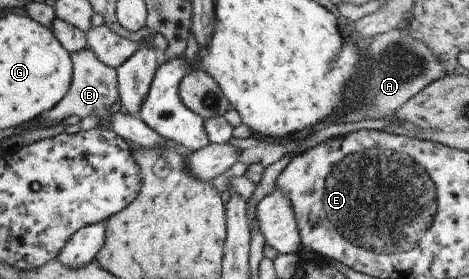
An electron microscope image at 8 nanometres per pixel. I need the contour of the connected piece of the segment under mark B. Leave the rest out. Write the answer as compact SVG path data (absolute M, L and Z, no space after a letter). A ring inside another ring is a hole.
M87 47L71 53L70 59L72 74L67 93L45 115L37 116L37 123L40 127L49 127L49 125L55 125L69 115L77 115L80 119L87 116L98 116L101 120L100 124L106 126L110 116L107 110L118 101L115 68L101 63Z

